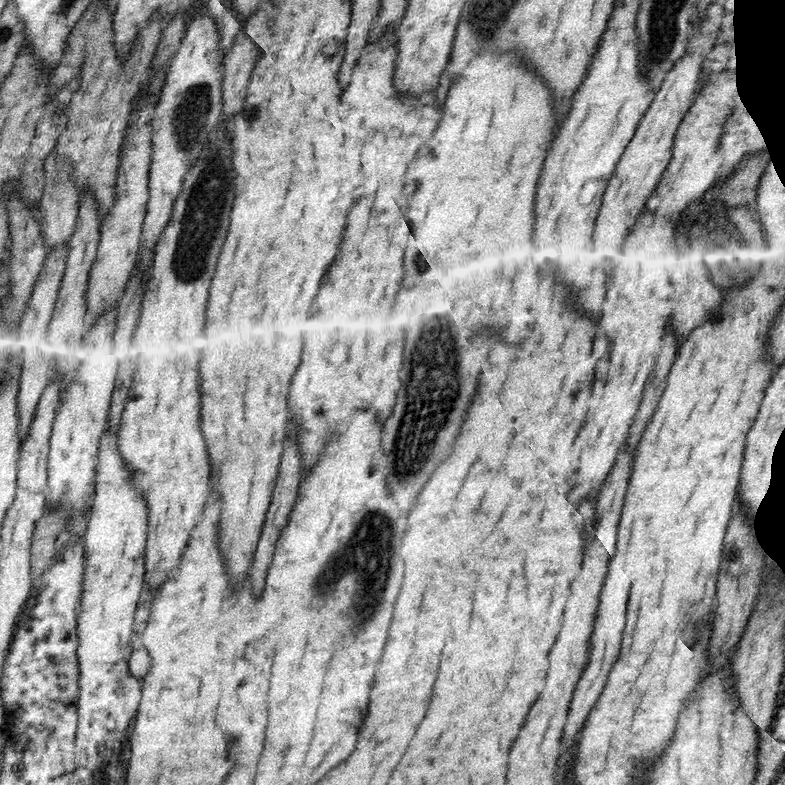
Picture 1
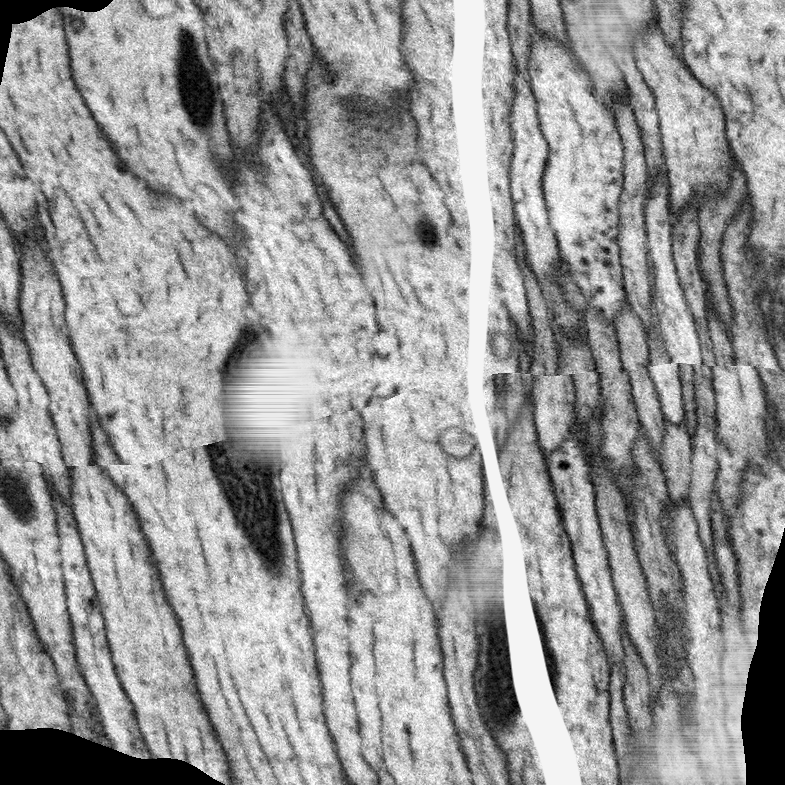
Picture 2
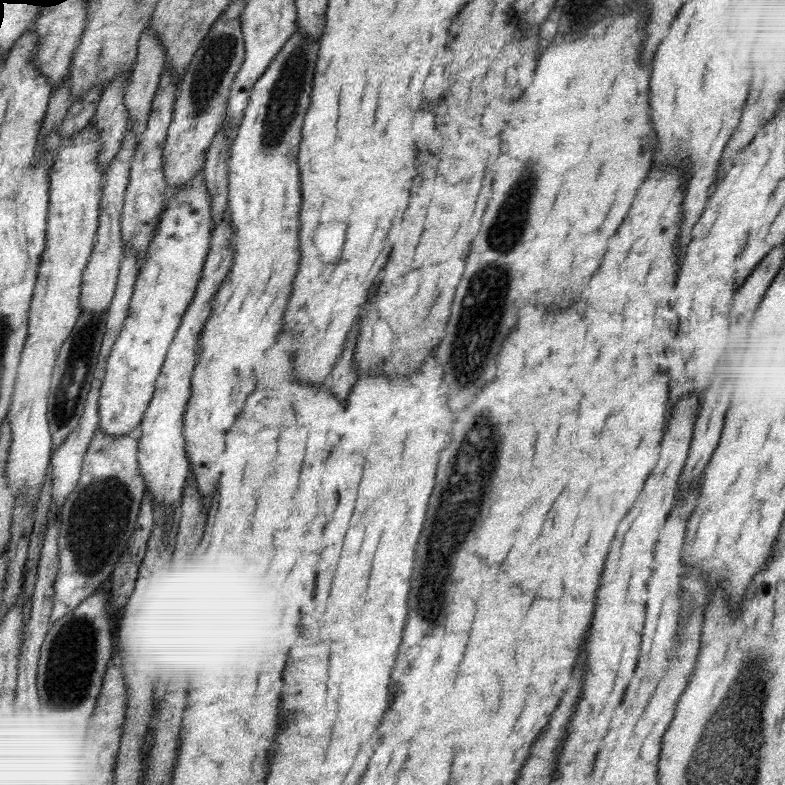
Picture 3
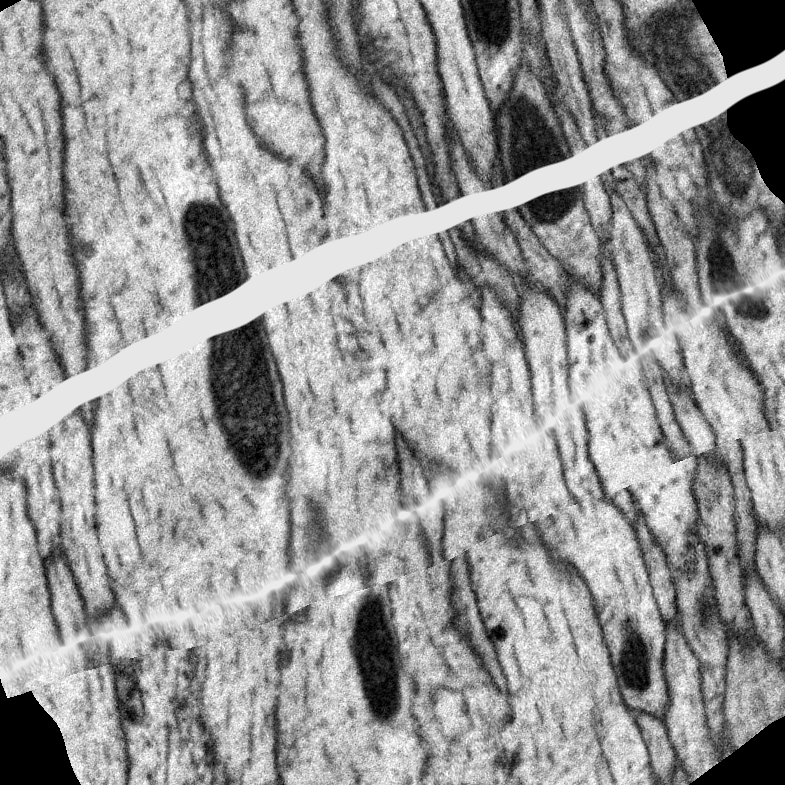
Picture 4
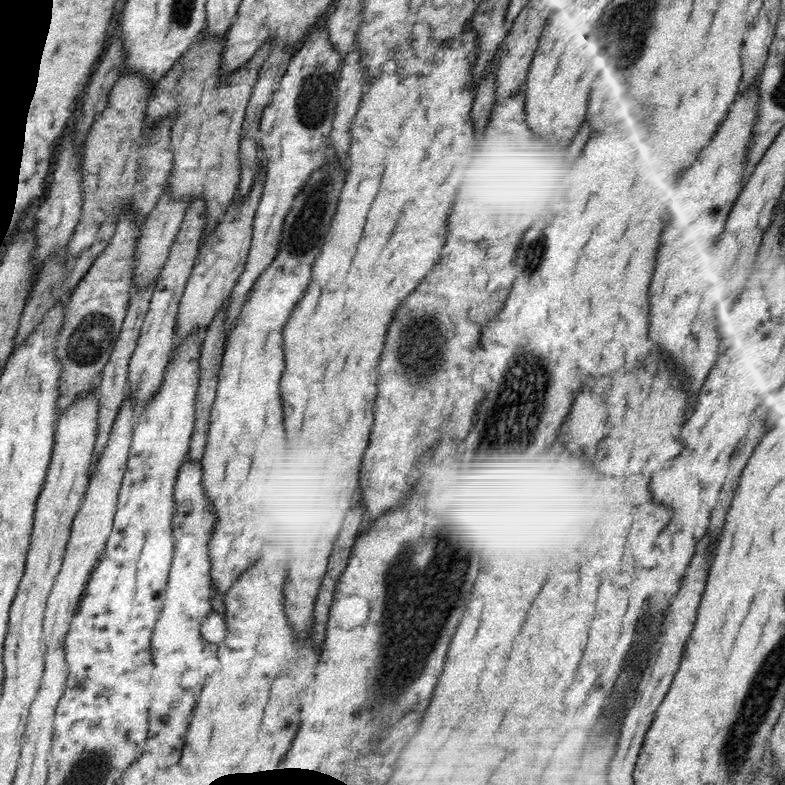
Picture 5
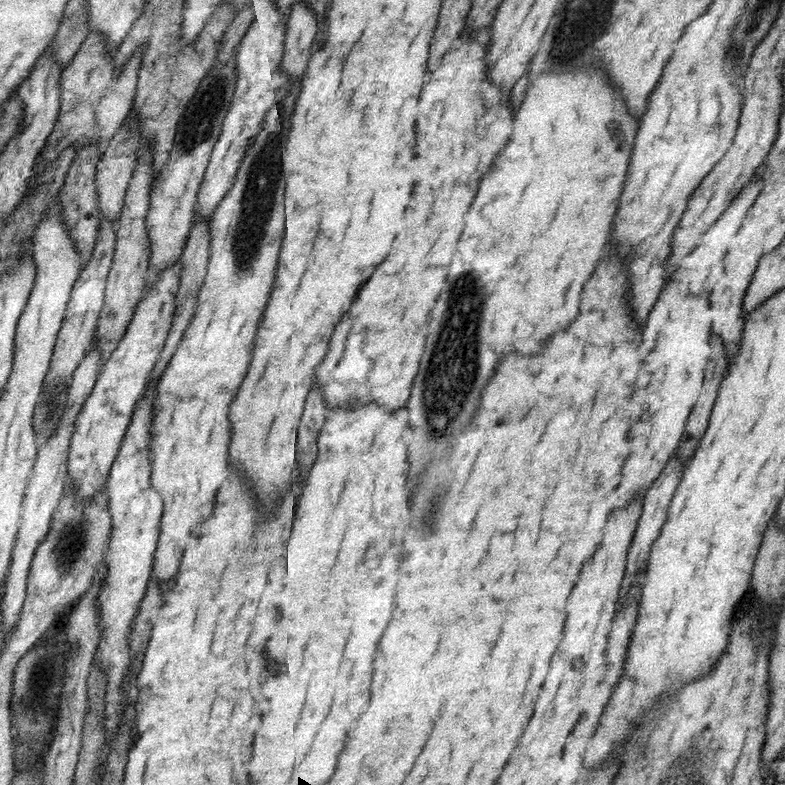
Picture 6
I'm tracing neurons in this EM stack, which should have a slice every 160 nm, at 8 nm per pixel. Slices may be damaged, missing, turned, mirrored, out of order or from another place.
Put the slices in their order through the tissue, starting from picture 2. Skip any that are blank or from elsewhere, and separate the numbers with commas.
2, 4, 3, 6, 1, 5

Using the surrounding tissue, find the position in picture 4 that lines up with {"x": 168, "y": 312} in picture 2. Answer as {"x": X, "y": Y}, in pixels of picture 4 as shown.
{"x": 215, "y": 557}

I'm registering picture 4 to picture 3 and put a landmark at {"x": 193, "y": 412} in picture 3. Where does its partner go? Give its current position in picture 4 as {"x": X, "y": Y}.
{"x": 510, "y": 305}

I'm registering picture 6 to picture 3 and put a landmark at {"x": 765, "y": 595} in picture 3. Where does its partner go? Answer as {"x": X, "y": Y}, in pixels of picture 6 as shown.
{"x": 733, "y": 615}

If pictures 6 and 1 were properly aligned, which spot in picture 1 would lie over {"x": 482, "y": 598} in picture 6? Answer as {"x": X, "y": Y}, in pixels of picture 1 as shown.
{"x": 481, "y": 570}

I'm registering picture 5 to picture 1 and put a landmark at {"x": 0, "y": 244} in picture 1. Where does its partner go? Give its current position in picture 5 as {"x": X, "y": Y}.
{"x": 119, "y": 199}

